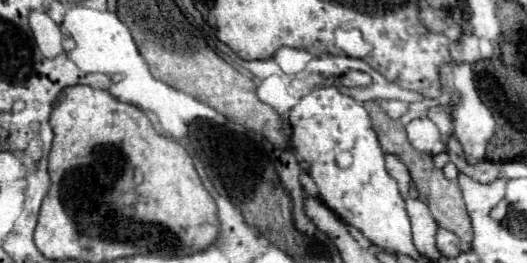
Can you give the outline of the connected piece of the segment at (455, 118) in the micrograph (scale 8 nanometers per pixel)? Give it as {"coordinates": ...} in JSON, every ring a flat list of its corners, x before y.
{"coordinates":[[452,60,442,64,440,66,440,84,442,84,442,92,448,98,446,110,448,110,448,116,450,116,454,136,462,144,462,150,468,156,468,160,482,160,484,152,486,152,486,144,494,136,496,122,492,118,492,112,482,104,482,100,476,92,474,72,472,72,470,64,468,62,452,62]]}

